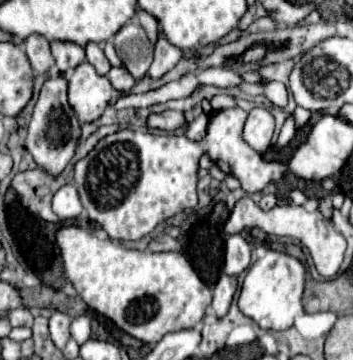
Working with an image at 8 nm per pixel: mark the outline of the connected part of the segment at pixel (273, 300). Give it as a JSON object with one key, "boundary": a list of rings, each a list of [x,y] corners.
{"boundary":[[[270,249],[262,259],[250,265],[242,283],[238,307],[244,315],[252,317],[262,329],[272,329],[272,331],[290,329],[294,319],[304,313],[302,309],[304,281],[306,281],[306,269],[296,257]]]}

